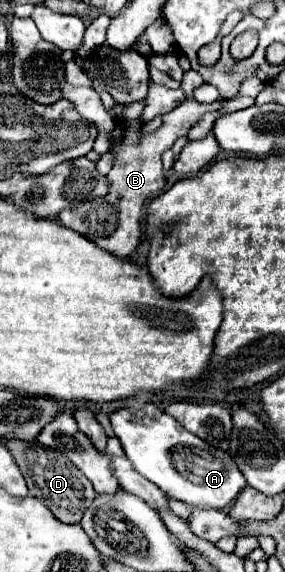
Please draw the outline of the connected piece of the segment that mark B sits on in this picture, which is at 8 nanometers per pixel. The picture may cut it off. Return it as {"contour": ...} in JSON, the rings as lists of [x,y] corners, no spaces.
{"contour":[[[68,81],[62,83],[62,97],[72,101],[76,111],[90,123],[96,125],[98,133],[106,133],[110,139],[110,153],[114,155],[114,167],[106,175],[108,183],[108,195],[104,197],[94,197],[84,203],[80,203],[74,209],[64,209],[60,211],[58,219],[64,227],[74,229],[76,233],[84,235],[98,247],[104,247],[116,257],[128,257],[140,243],[140,219],[142,219],[142,209],[144,203],[154,195],[164,189],[164,171],[162,171],[162,153],[170,149],[176,141],[178,135],[188,133],[188,127],[192,127],[204,113],[208,111],[218,111],[222,107],[222,99],[210,105],[196,103],[194,99],[184,101],[180,107],[174,111],[166,113],[162,119],[162,127],[156,129],[154,133],[144,133],[140,129],[128,127],[124,121],[112,121],[112,115],[102,107],[100,95],[92,87],[74,87]]]}

